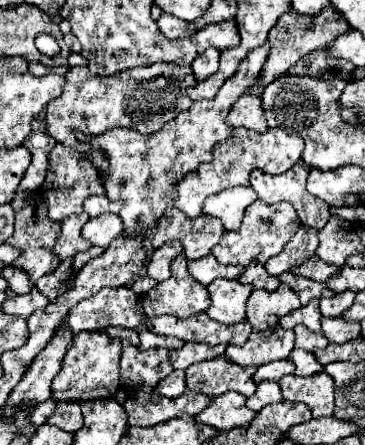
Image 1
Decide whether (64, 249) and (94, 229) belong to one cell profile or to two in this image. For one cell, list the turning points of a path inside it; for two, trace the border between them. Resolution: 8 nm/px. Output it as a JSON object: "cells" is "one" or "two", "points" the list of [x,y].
{"cells":"two","points":[[91,218],[82,227],[81,232],[81,234],[84,236],[84,239],[87,239],[91,243],[91,246]]}

